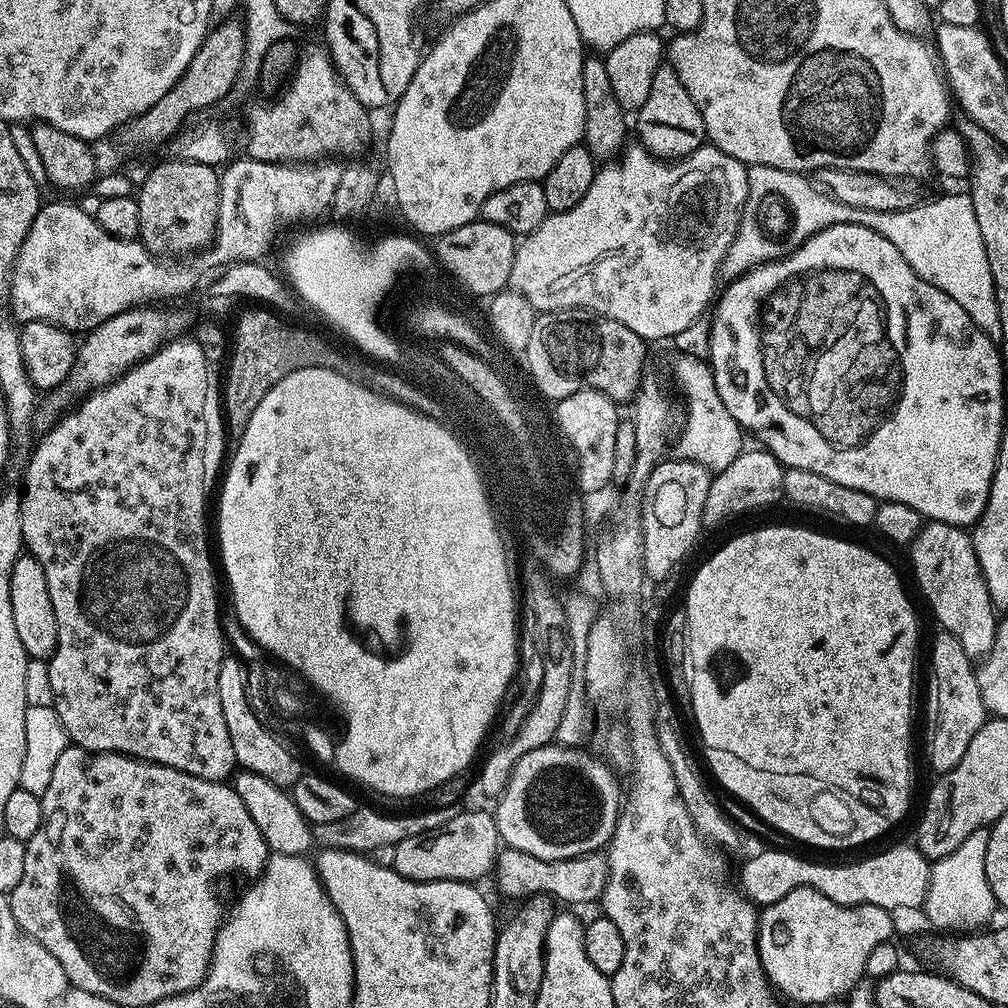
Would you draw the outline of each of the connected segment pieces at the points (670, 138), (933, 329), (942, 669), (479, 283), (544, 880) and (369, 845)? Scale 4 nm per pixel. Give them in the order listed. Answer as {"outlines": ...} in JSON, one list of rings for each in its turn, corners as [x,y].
{"outlines":[[[[662,62],[658,70],[654,70],[654,82],[650,82],[650,94],[646,102],[635,113],[634,132],[639,143],[647,152],[652,152],[662,160],[680,160],[689,156],[694,150],[705,147],[704,123],[702,114],[698,114],[698,106],[694,106],[694,98],[690,98],[690,90],[682,86],[682,78],[672,69],[672,65]]],[[[835,224],[823,228],[803,240],[788,255],[751,268],[729,284],[732,285],[725,292],[723,289],[719,293],[711,313],[707,359],[712,366],[714,386],[718,386],[722,406],[730,410],[745,433],[753,432],[761,440],[757,441],[774,453],[785,468],[814,470],[814,474],[822,474],[822,478],[830,478],[830,482],[838,482],[838,486],[850,486],[854,490],[862,490],[862,494],[870,494],[877,502],[902,502],[902,506],[910,506],[925,521],[937,520],[963,529],[975,524],[988,501],[1002,430],[1006,426],[1006,370],[1002,366],[997,341],[991,340],[973,322],[970,314],[950,298],[950,294],[922,279],[910,262],[902,258],[902,250],[898,250],[890,238],[882,238],[882,234],[861,224]]],[[[941,629],[928,652],[928,705],[924,708],[924,752],[933,773],[954,770],[970,746],[974,734],[982,730],[990,713],[982,702],[974,660],[966,654],[954,634]]],[[[477,218],[458,230],[450,230],[435,241],[436,256],[440,264],[465,288],[476,296],[491,298],[505,291],[512,279],[512,267],[516,254],[517,237],[502,226],[494,226],[483,218]]],[[[505,847],[500,855],[496,857],[494,877],[496,884],[508,896],[520,896],[527,898],[533,894],[543,894],[552,897],[553,901],[562,903],[564,906],[576,906],[572,904],[588,904],[599,901],[600,895],[604,893],[606,878],[608,877],[608,862],[600,852],[587,852],[584,856],[575,856],[569,860],[539,860],[530,854],[522,854],[522,850],[514,850]]],[[[358,806],[350,814],[346,814],[346,818],[338,818],[338,822],[311,825],[312,838],[320,848],[376,854],[385,845],[402,842],[402,838],[414,838],[414,834],[426,834],[426,830],[438,830],[442,822],[450,822],[450,818],[454,818],[456,814],[455,807],[434,806],[429,812],[408,812],[405,816],[387,816],[376,808]]]]}

